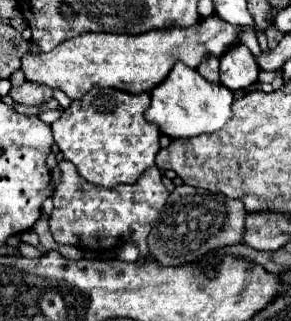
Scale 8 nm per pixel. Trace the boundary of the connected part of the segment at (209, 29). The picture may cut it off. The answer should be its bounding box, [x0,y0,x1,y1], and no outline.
[21,16,241,100]

